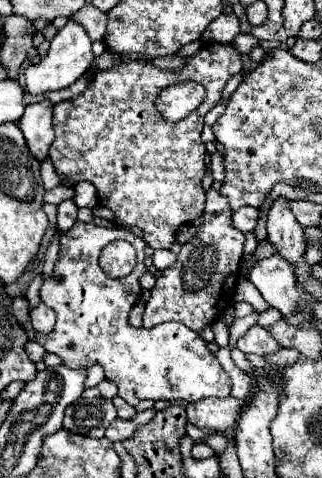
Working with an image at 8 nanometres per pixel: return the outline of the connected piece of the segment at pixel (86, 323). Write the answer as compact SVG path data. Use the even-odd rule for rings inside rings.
M76 222L68 232L60 234L60 258L54 266L54 276L48 278L40 288L40 300L54 308L56 312L56 326L50 334L36 334L38 344L46 348L46 352L58 354L68 368L90 368L92 364L100 364L104 368L104 374L108 380L112 380L118 386L118 396L124 398L128 404L136 406L140 400L186 400L196 402L200 398L218 396L224 398L230 394L230 378L222 370L220 362L214 354L208 352L206 342L186 328L184 324L170 322L156 328L132 328L128 324L128 312L134 306L134 302L140 298L140 276L146 272L144 268L144 240L136 234L132 234L128 228L114 226L114 228L100 228L96 224L84 224ZM112 240L126 240L130 242L138 252L138 264L136 268L124 276L124 278L110 278L102 274L102 268L98 266L98 256L102 246L110 244Z

